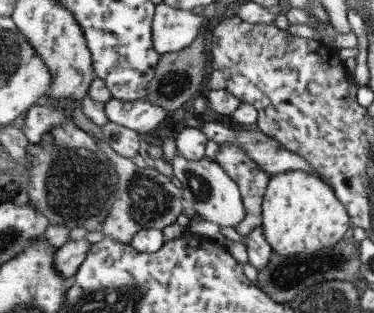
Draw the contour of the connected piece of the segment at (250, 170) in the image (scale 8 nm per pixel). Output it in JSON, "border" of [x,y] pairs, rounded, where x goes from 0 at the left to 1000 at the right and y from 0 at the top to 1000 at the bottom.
{"border":[[[591,460],[580,492],[570,498],[570,511],[634,581],[639,613],[652,626],[655,696],[626,728],[626,738],[647,754],[666,751],[676,744],[676,732],[703,722],[706,633],[717,613],[719,578],[727,575],[727,562],[652,482],[644,466]]]}

